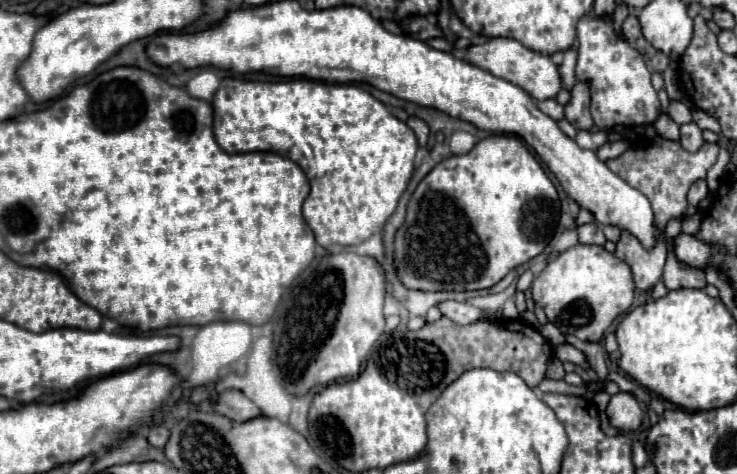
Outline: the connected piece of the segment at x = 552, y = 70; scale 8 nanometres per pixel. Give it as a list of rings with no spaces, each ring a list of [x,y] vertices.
[[[492,38],[486,44],[474,44],[464,52],[464,60],[522,86],[534,100],[554,98],[562,86],[558,66],[552,64],[552,60],[548,56],[526,48],[524,44],[520,44],[514,38]]]

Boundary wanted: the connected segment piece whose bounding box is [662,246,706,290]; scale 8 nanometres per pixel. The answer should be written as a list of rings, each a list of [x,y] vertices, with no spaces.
[[[672,246],[668,250],[668,258],[666,258],[662,280],[664,280],[664,284],[666,284],[668,290],[678,290],[678,288],[704,288],[706,286],[704,272],[698,270],[698,268],[682,266],[674,258],[674,254],[672,254]]]

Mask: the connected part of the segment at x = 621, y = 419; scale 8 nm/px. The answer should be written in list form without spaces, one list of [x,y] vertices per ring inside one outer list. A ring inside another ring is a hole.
[[[620,391],[612,396],[606,414],[616,430],[630,432],[642,424],[645,412],[633,394]]]

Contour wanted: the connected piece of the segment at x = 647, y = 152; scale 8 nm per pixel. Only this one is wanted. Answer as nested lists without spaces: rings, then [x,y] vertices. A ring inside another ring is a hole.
[[[658,136],[650,146],[626,150],[624,154],[620,154],[614,160],[608,160],[606,164],[610,166],[612,172],[622,176],[632,188],[640,190],[650,200],[654,218],[656,218],[656,226],[660,226],[664,230],[664,226],[670,218],[684,218],[684,212],[688,206],[688,200],[686,200],[688,188],[696,180],[706,178],[708,168],[718,158],[718,150],[720,150],[718,144],[704,144],[698,152],[688,152],[678,142],[664,140]]]

